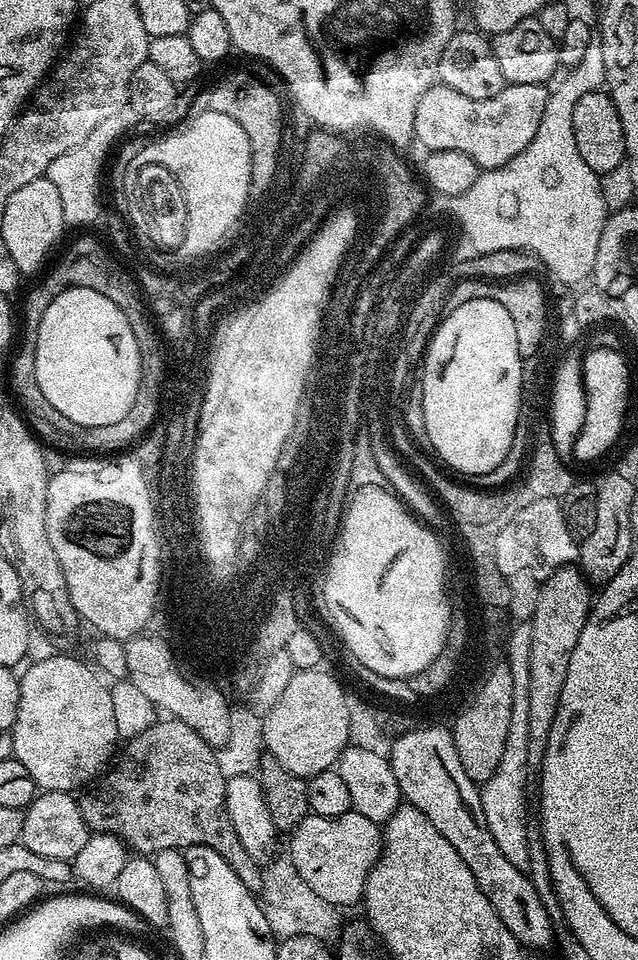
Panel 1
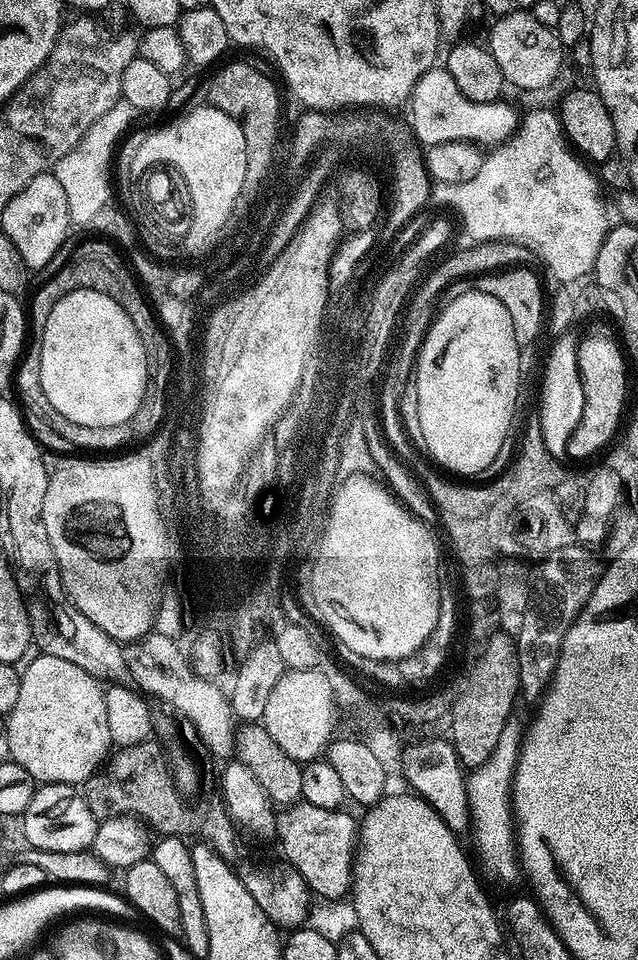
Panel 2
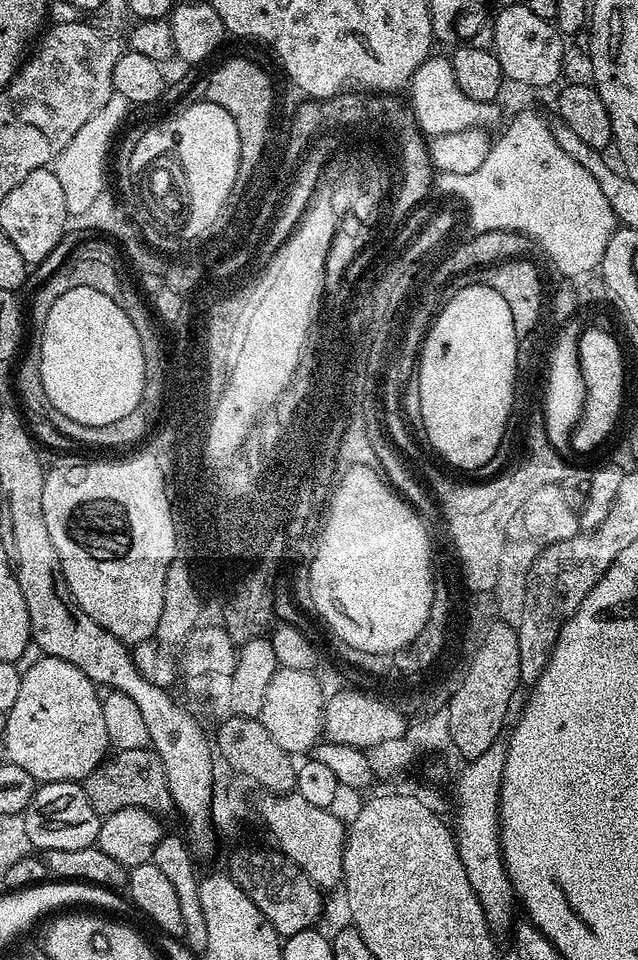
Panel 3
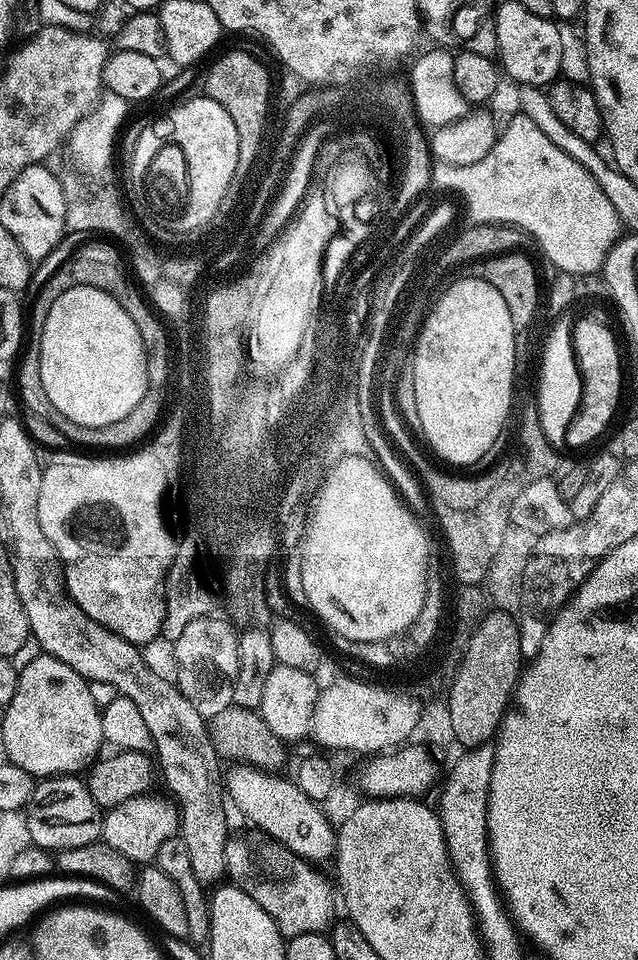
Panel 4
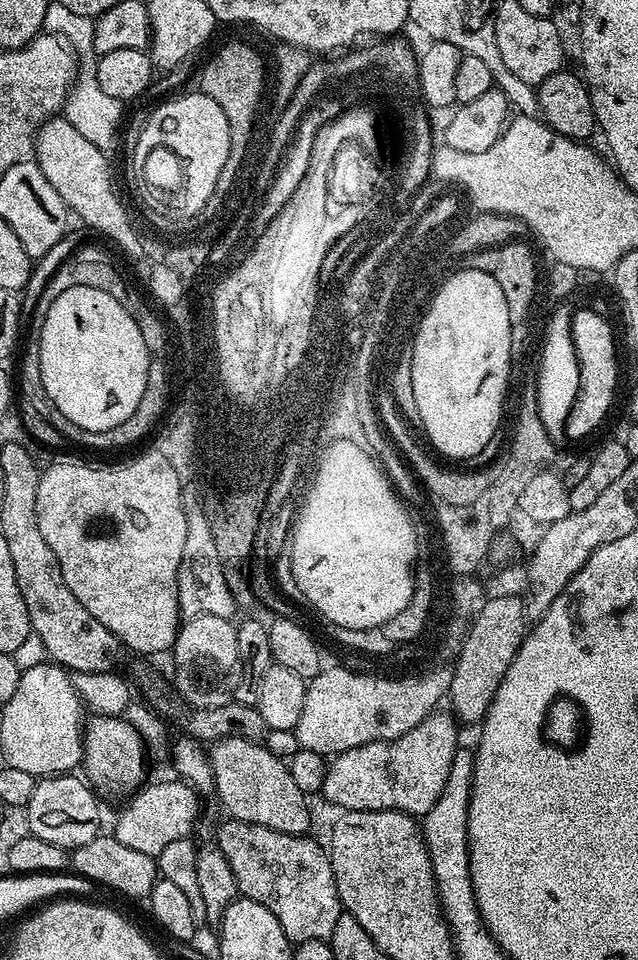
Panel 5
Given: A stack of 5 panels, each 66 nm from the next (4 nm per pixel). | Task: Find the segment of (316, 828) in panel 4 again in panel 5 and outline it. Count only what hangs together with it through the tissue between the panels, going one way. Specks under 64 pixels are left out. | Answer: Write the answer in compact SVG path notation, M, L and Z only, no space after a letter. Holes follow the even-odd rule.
M223 736L215 741L207 749L208 761L214 774L216 790L215 799L218 798L224 803L227 814L233 820L250 822L258 826L266 826L270 830L285 832L291 836L302 836L309 831L308 829L308 804L305 793L294 786L294 778L290 778L290 770L287 763L279 760L268 748L263 748L263 743L247 740L245 736Z

